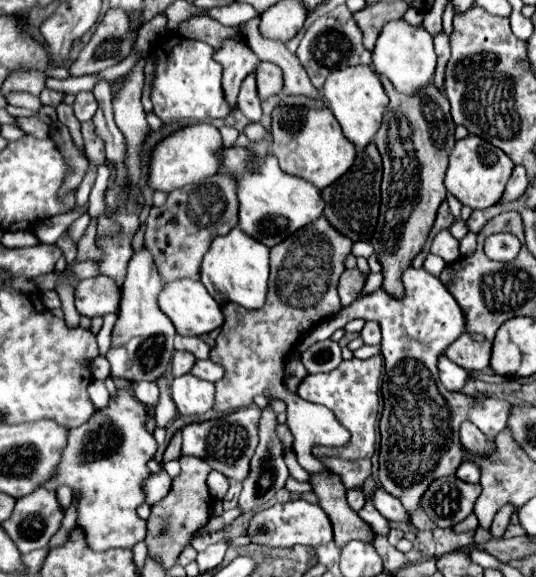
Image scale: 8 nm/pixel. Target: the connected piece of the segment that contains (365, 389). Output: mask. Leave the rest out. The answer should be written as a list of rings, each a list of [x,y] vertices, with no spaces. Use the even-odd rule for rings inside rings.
[[[381,355],[372,356],[368,360],[352,358],[352,360],[344,360],[340,364],[340,368],[334,368],[332,372],[308,374],[304,378],[304,382],[298,388],[298,396],[308,400],[308,402],[322,404],[322,406],[330,408],[334,412],[334,416],[338,418],[338,422],[344,428],[348,428],[348,432],[352,434],[348,444],[344,444],[340,448],[324,448],[324,446],[312,448],[314,456],[340,456],[346,460],[358,460],[358,458],[370,458],[374,454],[378,416],[380,416],[381,411],[379,395],[383,364]]]

